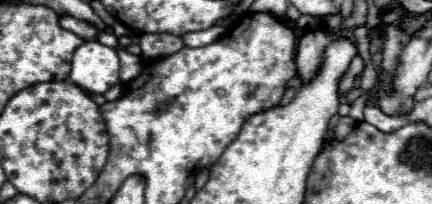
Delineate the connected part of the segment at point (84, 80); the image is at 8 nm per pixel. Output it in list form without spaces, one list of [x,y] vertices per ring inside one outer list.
[[[85,41],[73,53],[69,79],[89,93],[103,95],[119,83],[117,51],[101,45],[99,41]]]

